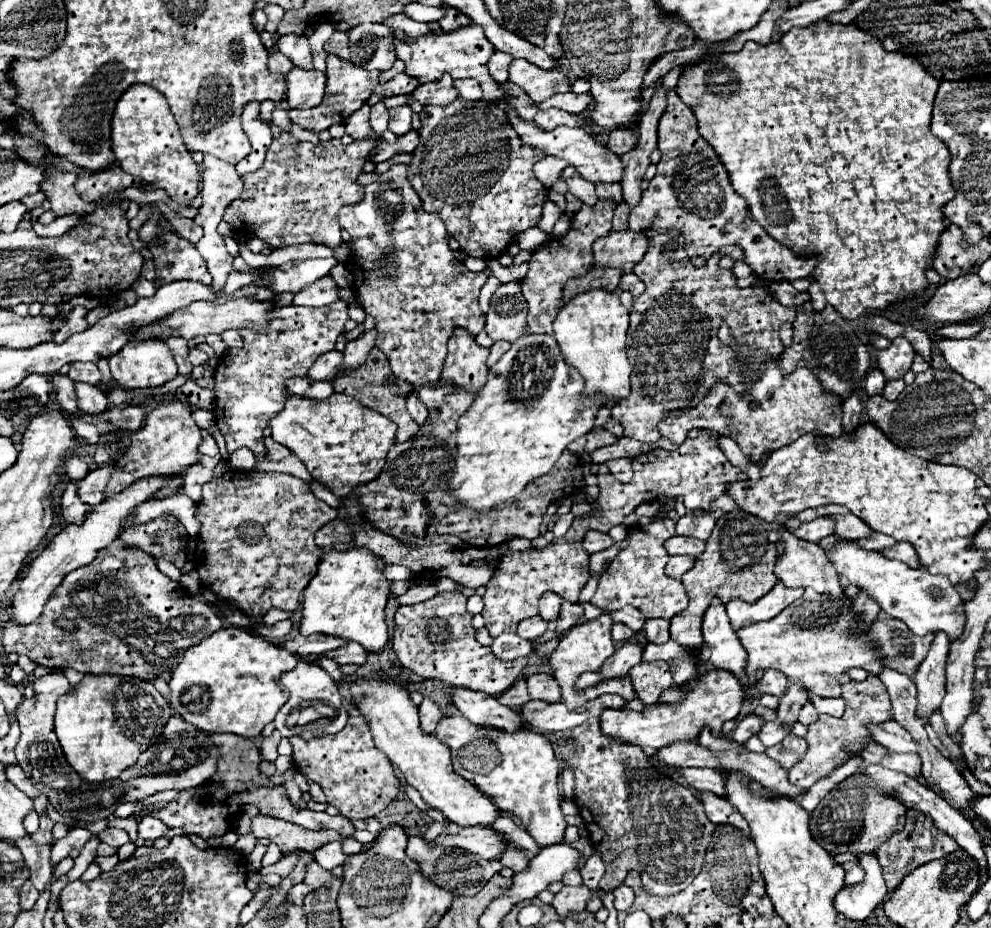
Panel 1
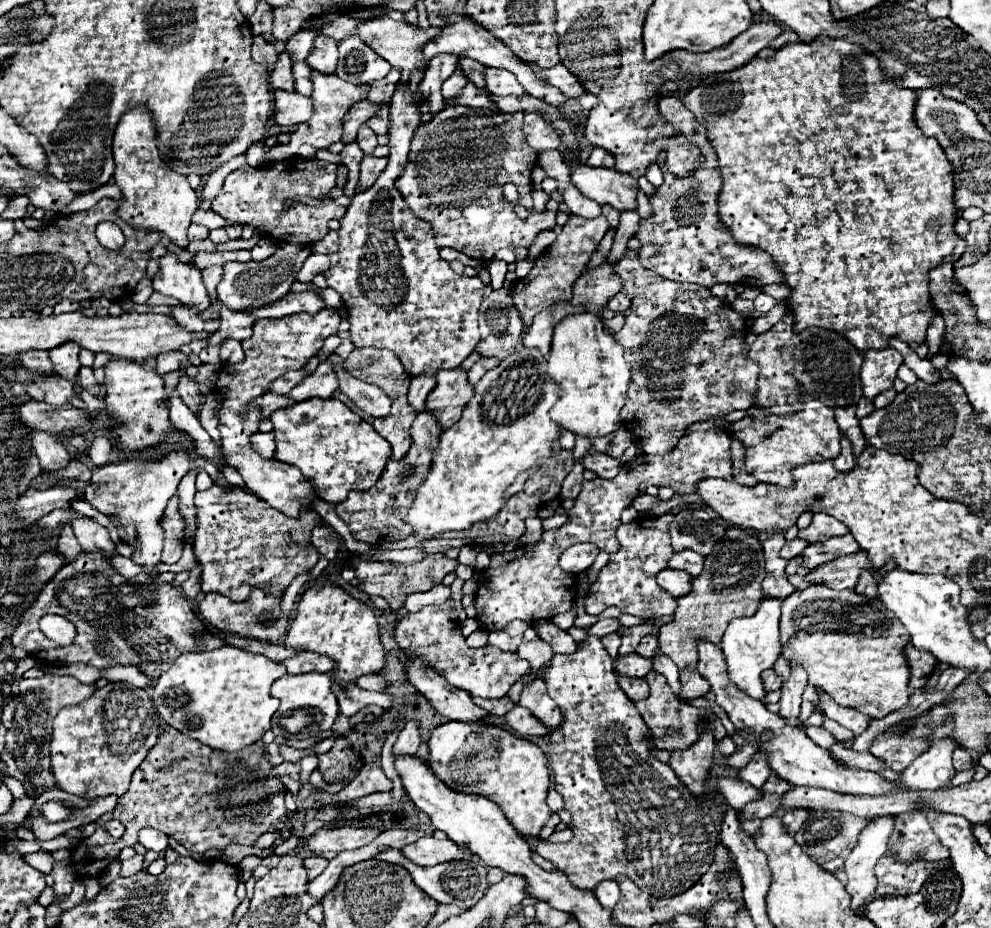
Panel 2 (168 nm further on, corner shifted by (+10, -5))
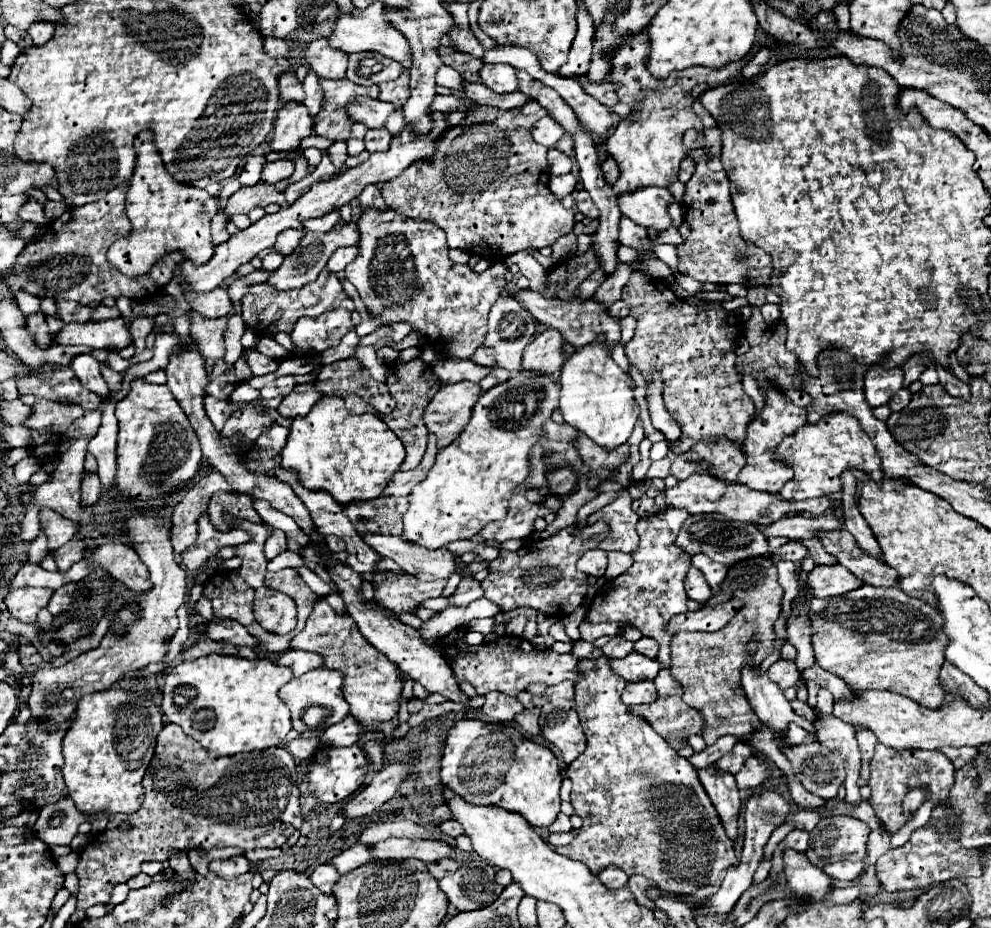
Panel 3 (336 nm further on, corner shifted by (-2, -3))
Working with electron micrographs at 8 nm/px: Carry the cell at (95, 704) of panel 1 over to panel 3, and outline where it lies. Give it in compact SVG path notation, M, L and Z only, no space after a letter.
M107 689L99 693L85 695L79 701L75 717L69 721L67 735L63 737L63 777L67 785L67 793L75 801L81 813L93 815L97 811L105 813L133 813L143 803L143 787L141 779L149 767L149 761L155 753L155 739L163 729L163 715L155 705L153 697L139 695L135 691L125 689Z

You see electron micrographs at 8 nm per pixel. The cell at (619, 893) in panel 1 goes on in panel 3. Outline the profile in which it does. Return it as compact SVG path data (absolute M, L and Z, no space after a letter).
M607 867L607 869L603 869L603 873L599 873L599 879L609 889L621 889L627 885L629 877L623 871L619 871L619 867Z

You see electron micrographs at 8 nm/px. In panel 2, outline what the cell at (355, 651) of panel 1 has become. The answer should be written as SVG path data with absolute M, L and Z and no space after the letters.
M301 651L295 657L289 657L281 663L287 667L287 673L309 673L309 671L331 673L335 665L327 655L317 655L313 651Z

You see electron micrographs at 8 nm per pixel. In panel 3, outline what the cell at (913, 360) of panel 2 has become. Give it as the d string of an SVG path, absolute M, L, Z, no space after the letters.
M935 365L937 373L939 373L939 383L945 387L945 391L953 397L963 397L963 399L969 399L971 393L969 393L969 385L961 379L957 379L953 373L949 373L945 367L941 365Z

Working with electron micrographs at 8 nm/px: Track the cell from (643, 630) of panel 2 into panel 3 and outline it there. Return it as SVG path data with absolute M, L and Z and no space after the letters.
M727 601L717 607L699 609L695 613L673 615L673 619L667 623L667 631L669 635L675 635L679 631L715 631L733 617L733 611L737 607L739 607L739 601Z

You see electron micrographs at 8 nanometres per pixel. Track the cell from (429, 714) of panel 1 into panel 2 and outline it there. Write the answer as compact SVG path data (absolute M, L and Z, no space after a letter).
M407 721L405 729L399 733L395 745L393 745L393 755L403 757L403 755L417 755L417 749L421 745L419 729L415 721Z

